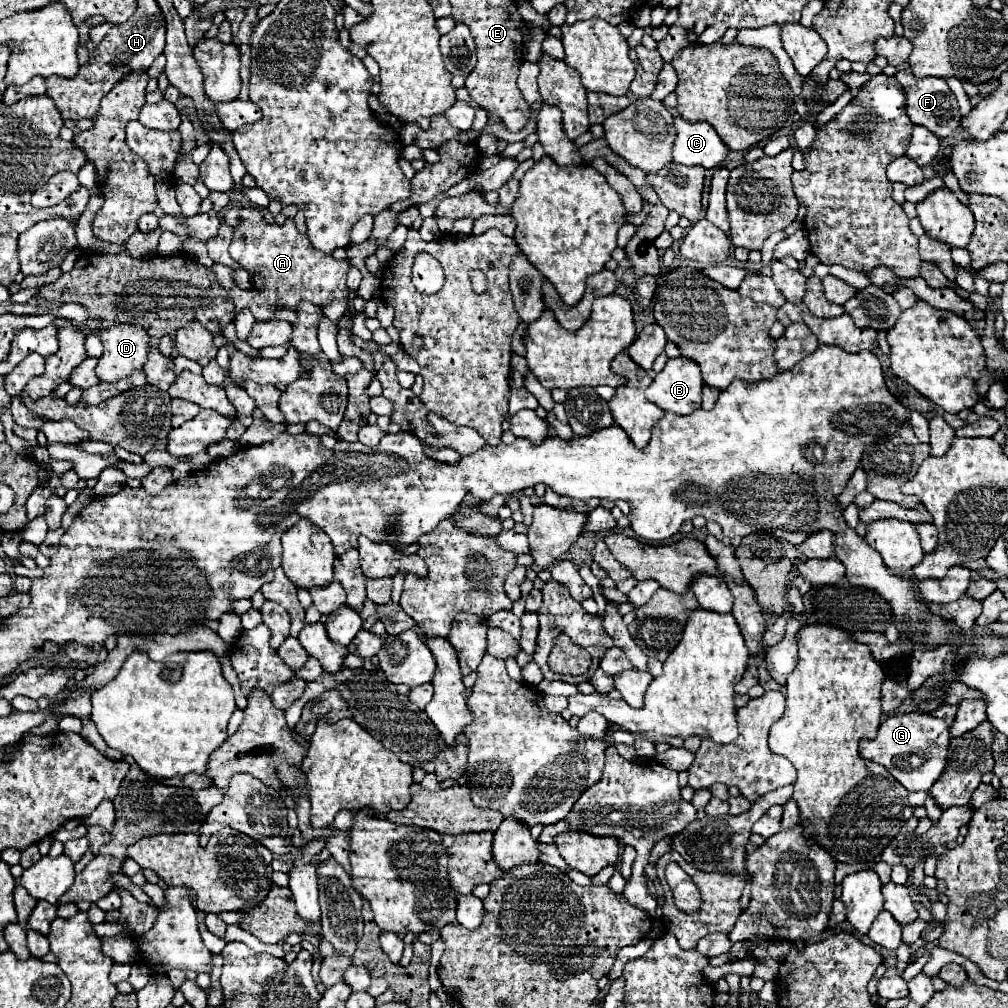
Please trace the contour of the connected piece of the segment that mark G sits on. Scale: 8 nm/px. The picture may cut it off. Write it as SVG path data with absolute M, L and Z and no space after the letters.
M910 711L908 715L888 715L874 739L860 741L860 755L884 765L888 773L908 791L928 791L938 775L946 769L946 751L950 743L950 727L944 719L930 713Z

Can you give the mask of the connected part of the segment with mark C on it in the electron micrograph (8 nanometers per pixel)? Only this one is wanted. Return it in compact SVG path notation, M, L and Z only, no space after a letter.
M678 115L674 117L674 129L676 141L672 147L672 159L676 163L702 165L710 169L718 167L728 155L728 147L706 121L690 123Z

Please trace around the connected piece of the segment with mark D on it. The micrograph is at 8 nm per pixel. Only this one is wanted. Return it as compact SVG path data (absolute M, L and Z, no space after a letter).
M116 323L102 331L100 337L104 343L104 353L96 367L100 381L118 381L144 367L150 349L150 335L146 335L142 327Z

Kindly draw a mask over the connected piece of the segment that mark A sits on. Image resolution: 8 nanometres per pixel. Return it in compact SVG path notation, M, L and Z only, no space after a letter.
M240 207L238 227L234 227L234 239L230 255L242 269L250 273L250 289L240 289L234 281L234 269L212 265L218 283L228 291L234 303L234 313L250 309L258 321L270 321L280 309L296 311L302 301L310 301L318 307L330 303L348 303L346 273L350 259L334 259L312 247L312 243L296 229L294 219L286 219L284 225L266 223L260 207Z

